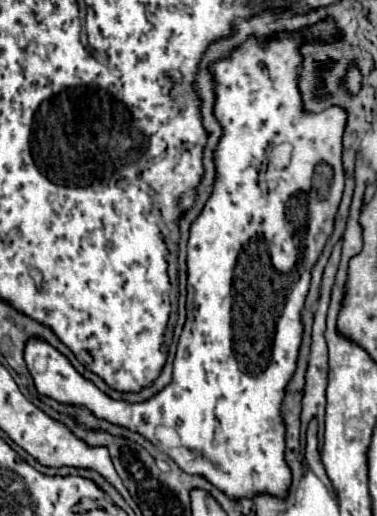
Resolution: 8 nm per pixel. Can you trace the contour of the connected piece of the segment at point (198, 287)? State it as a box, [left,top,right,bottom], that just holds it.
[25,17,349,497]

